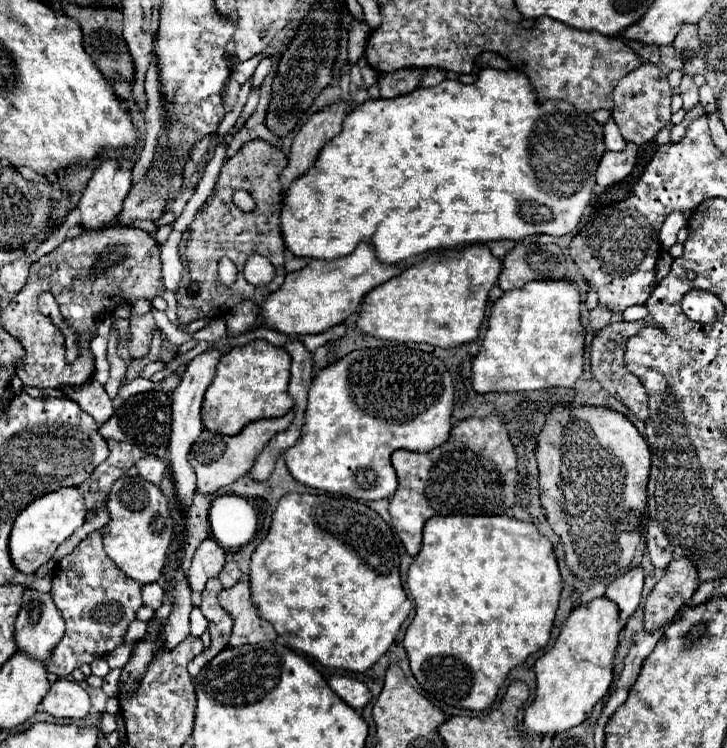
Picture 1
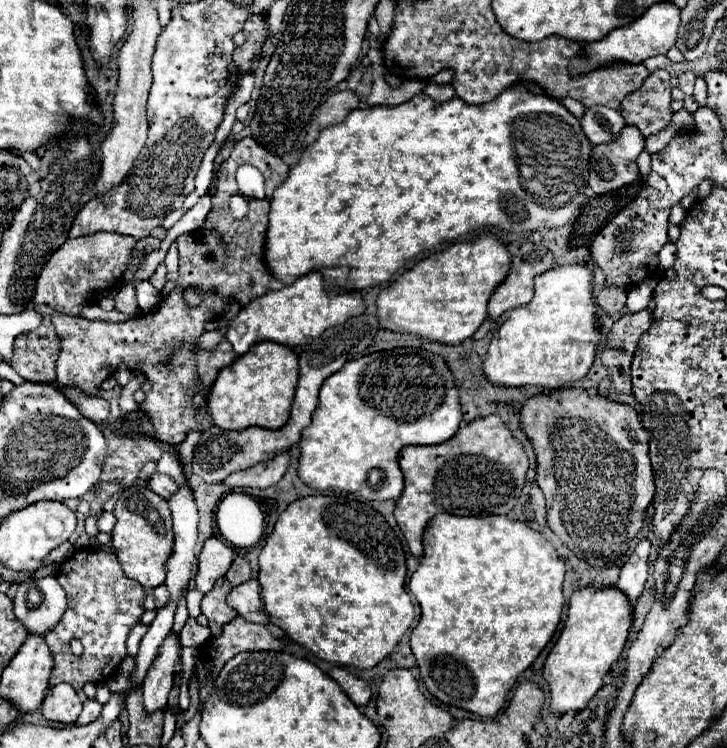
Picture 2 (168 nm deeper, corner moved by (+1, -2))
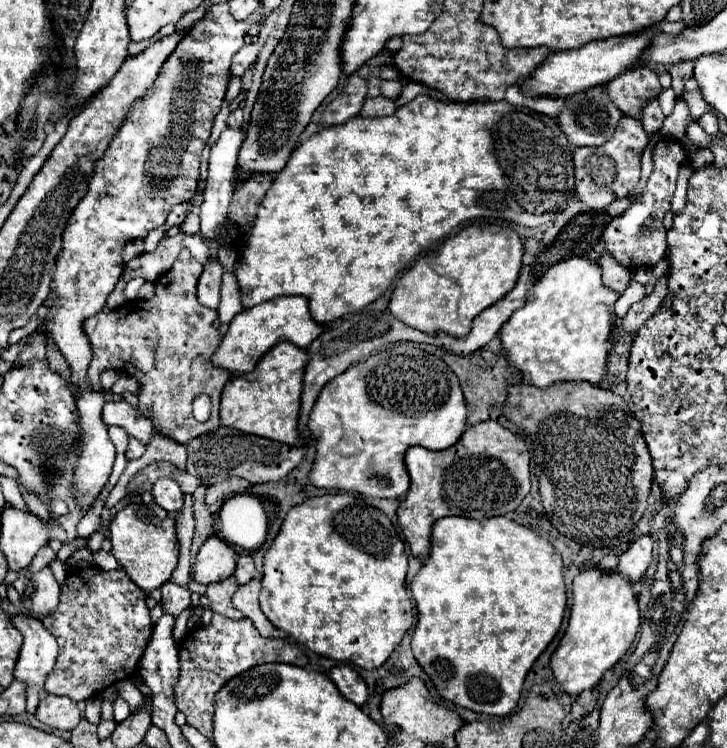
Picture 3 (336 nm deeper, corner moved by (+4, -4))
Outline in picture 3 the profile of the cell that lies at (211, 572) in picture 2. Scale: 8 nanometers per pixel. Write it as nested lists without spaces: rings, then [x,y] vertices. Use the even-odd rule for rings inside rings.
[[[210,536],[196,556],[192,578],[200,584],[212,584],[232,576],[234,570],[236,570],[234,548],[220,540],[218,536]]]

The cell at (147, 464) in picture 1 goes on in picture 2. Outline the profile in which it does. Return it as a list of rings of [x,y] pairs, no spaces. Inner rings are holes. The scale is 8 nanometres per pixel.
[[[155,472],[155,474],[149,478],[149,488],[151,488],[155,494],[159,494],[159,496],[169,498],[171,492],[175,492],[175,482],[173,482],[167,474]]]

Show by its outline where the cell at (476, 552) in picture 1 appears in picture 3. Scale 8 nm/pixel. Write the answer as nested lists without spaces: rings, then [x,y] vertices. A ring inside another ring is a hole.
[[[448,516],[434,524],[428,562],[410,582],[410,590],[418,608],[412,652],[424,672],[432,678],[438,694],[474,712],[490,716],[510,714],[518,706],[528,670],[556,636],[566,612],[562,556],[554,546],[534,530],[504,516],[484,520]],[[478,674],[492,680],[470,678]]]

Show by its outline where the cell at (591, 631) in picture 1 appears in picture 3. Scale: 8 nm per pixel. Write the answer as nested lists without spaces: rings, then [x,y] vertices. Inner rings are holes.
[[[590,566],[574,578],[574,604],[570,620],[558,650],[552,654],[550,666],[562,692],[580,694],[598,684],[602,674],[610,670],[630,648],[640,628],[640,612],[634,584],[616,570]]]

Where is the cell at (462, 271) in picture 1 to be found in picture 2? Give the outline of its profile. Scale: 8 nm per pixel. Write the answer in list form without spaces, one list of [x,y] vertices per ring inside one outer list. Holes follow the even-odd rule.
[[[485,234],[473,242],[454,242],[447,250],[432,253],[421,262],[417,262],[411,270],[403,272],[395,282],[383,288],[377,296],[377,318],[381,328],[401,334],[415,334],[427,338],[431,342],[441,344],[461,344],[465,338],[471,338],[481,322],[487,316],[489,298],[499,282],[505,280],[511,268],[511,256],[505,250],[505,244],[499,242],[495,236]]]

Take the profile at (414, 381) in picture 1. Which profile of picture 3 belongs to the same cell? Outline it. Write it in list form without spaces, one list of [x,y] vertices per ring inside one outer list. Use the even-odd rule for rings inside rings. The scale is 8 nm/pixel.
[[[402,342],[394,348],[386,348],[386,350],[380,350],[376,354],[372,354],[368,360],[356,364],[356,366],[350,366],[344,374],[336,376],[332,382],[328,382],[318,400],[314,402],[314,408],[310,412],[310,422],[308,422],[308,428],[314,436],[314,444],[316,444],[316,460],[314,460],[314,466],[312,466],[312,472],[310,472],[310,480],[314,486],[318,488],[328,488],[328,490],[338,490],[338,492],[352,492],[352,494],[362,494],[366,498],[400,498],[408,492],[410,488],[410,476],[404,468],[404,454],[408,448],[412,446],[424,446],[428,450],[446,450],[450,446],[454,446],[460,436],[464,434],[466,430],[466,404],[464,404],[464,396],[462,396],[462,388],[460,388],[460,382],[456,378],[456,374],[446,366],[446,362],[436,356],[436,354],[430,354],[422,348],[418,348],[416,344],[410,344],[410,342]]]

